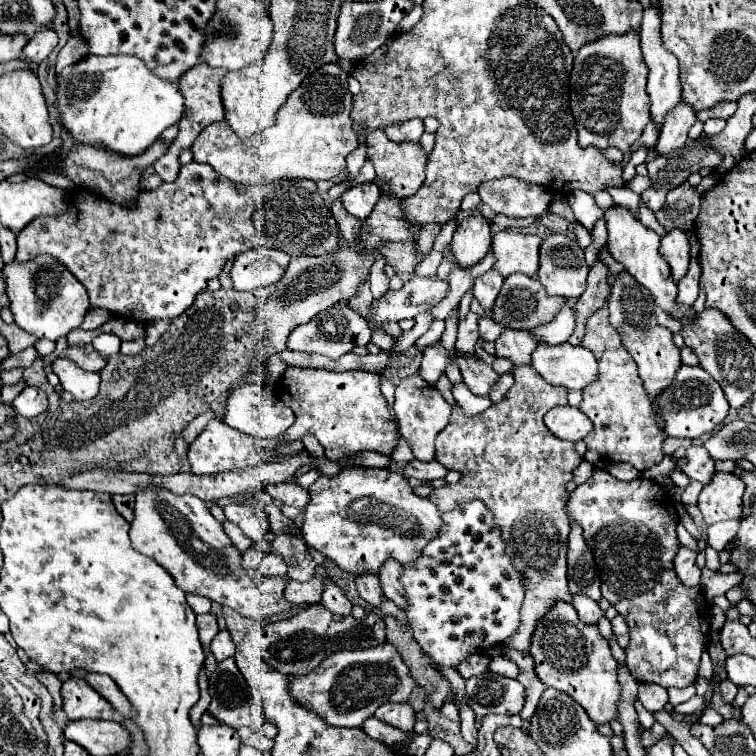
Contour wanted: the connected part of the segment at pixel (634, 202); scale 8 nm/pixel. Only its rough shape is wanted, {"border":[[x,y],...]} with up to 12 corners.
{"border":[[629,187],[607,189],[617,207],[637,219],[641,199]]}

